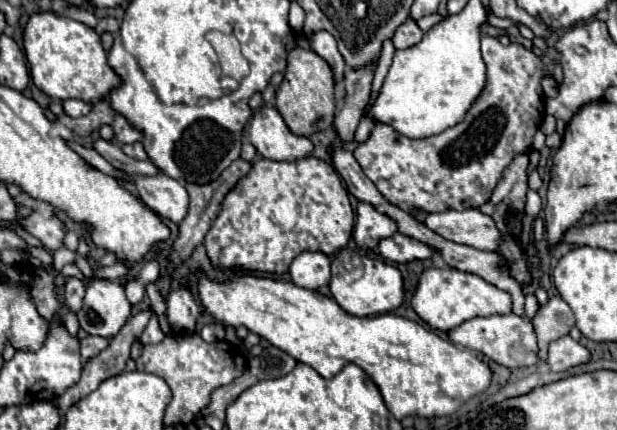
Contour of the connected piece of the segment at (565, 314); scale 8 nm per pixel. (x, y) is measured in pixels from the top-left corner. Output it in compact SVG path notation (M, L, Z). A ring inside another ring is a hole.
M552 296L532 318L534 330L538 334L538 346L540 346L540 358L546 360L546 350L548 344L556 338L562 338L570 332L570 328L574 326L574 316L570 306L560 298L560 296ZM566 320L566 322L562 322Z

